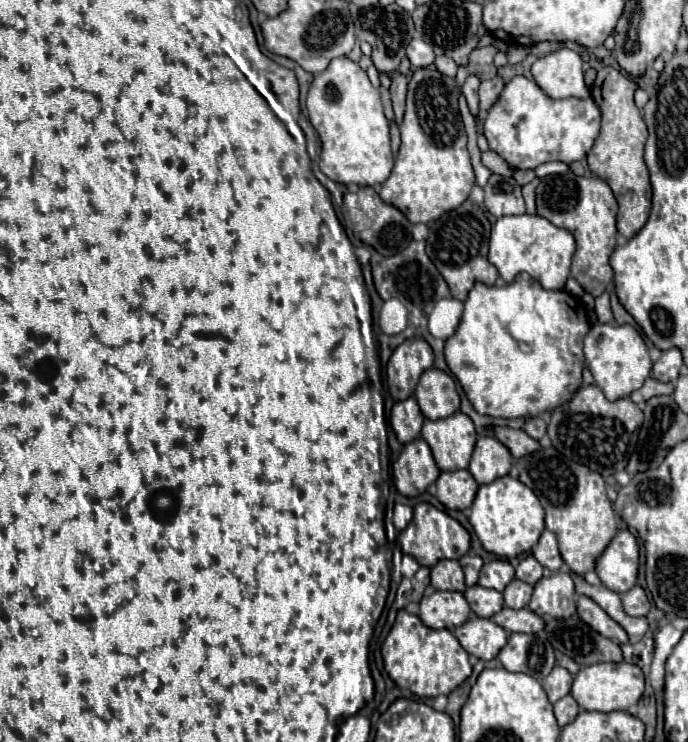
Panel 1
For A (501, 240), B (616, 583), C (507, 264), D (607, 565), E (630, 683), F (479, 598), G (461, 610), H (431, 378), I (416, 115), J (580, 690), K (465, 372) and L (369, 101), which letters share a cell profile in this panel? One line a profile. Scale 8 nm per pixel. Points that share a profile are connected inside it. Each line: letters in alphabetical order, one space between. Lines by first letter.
A C
B D
E J
F
G
H
I
K
L

